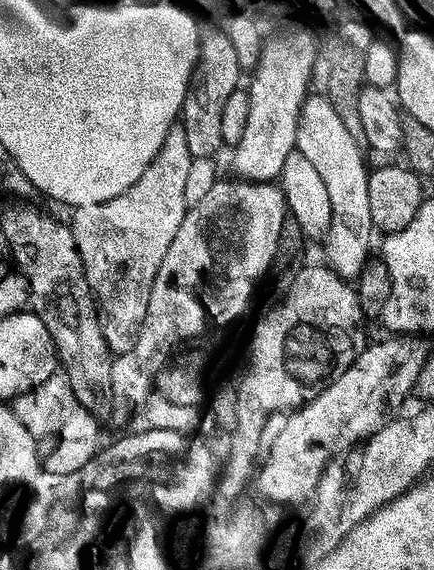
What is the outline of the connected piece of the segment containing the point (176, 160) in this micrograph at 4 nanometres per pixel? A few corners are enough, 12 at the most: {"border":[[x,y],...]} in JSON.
{"border":[[179,124],[116,200],[73,211],[115,356],[188,211]]}

